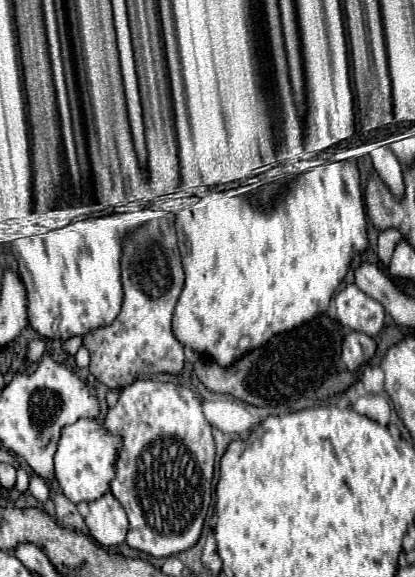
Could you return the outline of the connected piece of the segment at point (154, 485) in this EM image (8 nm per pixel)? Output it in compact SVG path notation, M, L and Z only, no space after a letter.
M136 380L132 386L126 386L120 392L118 404L108 410L108 416L104 420L104 426L110 432L124 438L124 446L116 460L118 476L116 480L112 480L110 492L120 500L130 520L126 544L156 558L172 556L194 548L202 536L204 518L212 504L216 442L198 396L192 396L194 392L180 384L160 380Z

